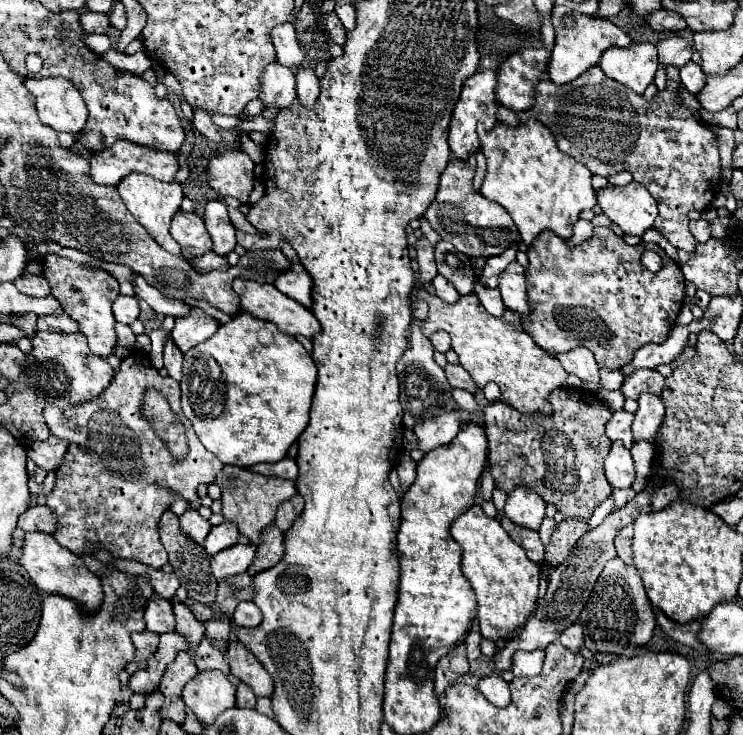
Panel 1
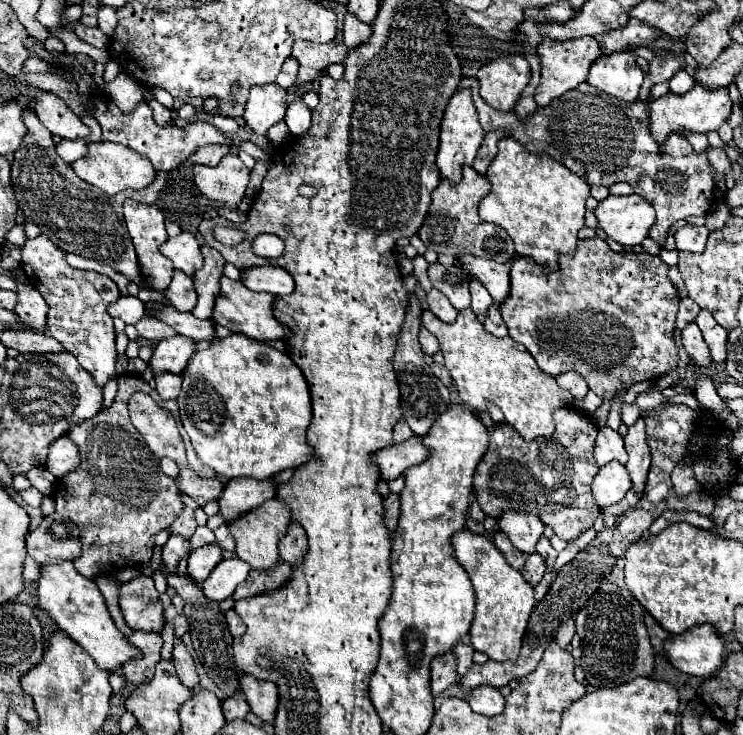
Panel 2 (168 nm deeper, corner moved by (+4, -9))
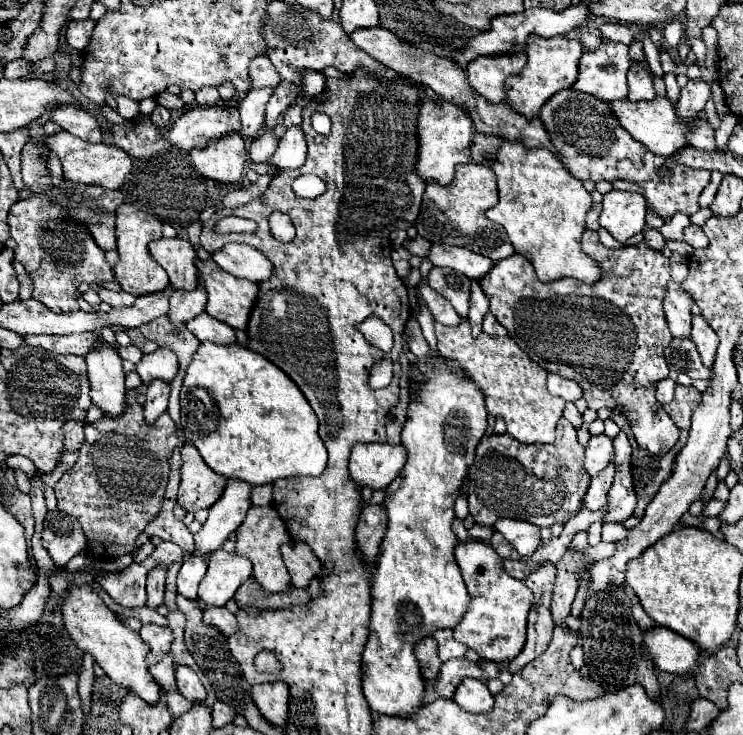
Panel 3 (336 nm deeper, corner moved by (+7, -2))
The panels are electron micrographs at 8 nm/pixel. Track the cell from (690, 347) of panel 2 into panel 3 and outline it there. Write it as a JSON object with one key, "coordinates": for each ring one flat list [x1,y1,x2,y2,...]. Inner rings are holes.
{"coordinates":[[669,282,667,286,667,294,665,294,665,300,663,300,663,308,665,308,665,316,667,316,667,322,669,322,669,330,673,334,673,338,677,336,685,336,685,338,691,338,689,332,691,332,691,302,693,298,683,292,681,284,679,282]]}

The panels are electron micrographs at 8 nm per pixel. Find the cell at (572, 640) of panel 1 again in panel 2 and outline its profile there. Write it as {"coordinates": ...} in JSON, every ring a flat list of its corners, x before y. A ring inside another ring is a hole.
{"coordinates":[[568,619,568,621,560,623,560,629,558,629,558,633,556,633,556,641,560,643,560,647,566,649,566,647,570,645,574,633,576,633,576,629,574,629,574,619]]}

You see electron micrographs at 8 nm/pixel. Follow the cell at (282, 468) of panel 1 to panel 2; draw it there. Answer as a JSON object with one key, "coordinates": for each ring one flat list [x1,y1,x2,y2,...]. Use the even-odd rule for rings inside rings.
{"coordinates":[[232,479,226,483,220,497,220,515,226,523,242,517,248,511,258,509,264,501,276,495,276,487,270,479,264,483,256,479]]}

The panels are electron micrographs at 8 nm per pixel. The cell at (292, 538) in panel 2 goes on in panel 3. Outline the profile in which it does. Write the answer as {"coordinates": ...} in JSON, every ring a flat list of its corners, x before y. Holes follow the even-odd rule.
{"coordinates":[[293,542,281,546,283,562,291,574,291,582,299,588,307,588,309,582,319,574,321,562,305,542]]}

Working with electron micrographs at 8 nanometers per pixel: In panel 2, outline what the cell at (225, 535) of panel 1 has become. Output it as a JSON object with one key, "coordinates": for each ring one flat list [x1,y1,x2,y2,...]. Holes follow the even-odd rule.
{"coordinates":[[206,545,196,549,188,559,188,577,202,585,204,579,210,575,210,571,222,561,222,549,220,545]]}

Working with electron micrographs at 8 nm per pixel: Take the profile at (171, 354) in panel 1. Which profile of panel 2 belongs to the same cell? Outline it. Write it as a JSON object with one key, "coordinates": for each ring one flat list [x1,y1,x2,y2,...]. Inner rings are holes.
{"coordinates":[[158,375,154,377,156,379,156,391,158,395,168,401,168,399,176,399,178,393,180,393,180,387,182,387,182,375]]}

